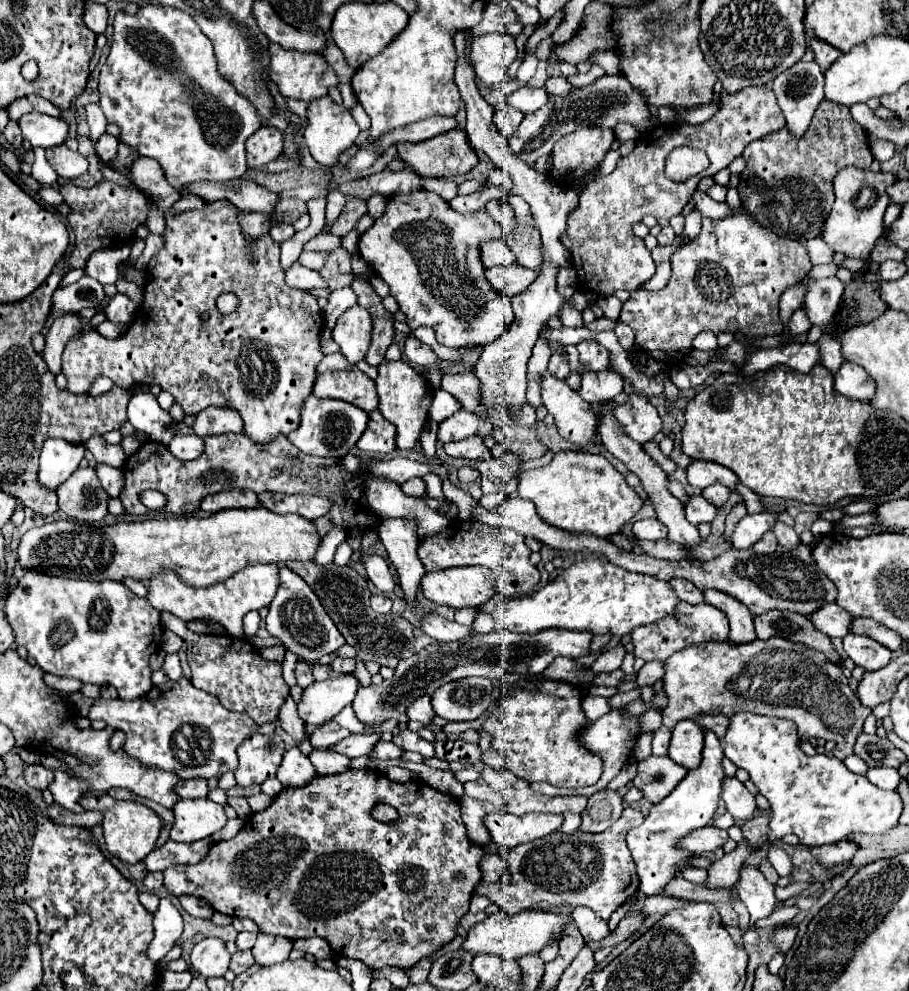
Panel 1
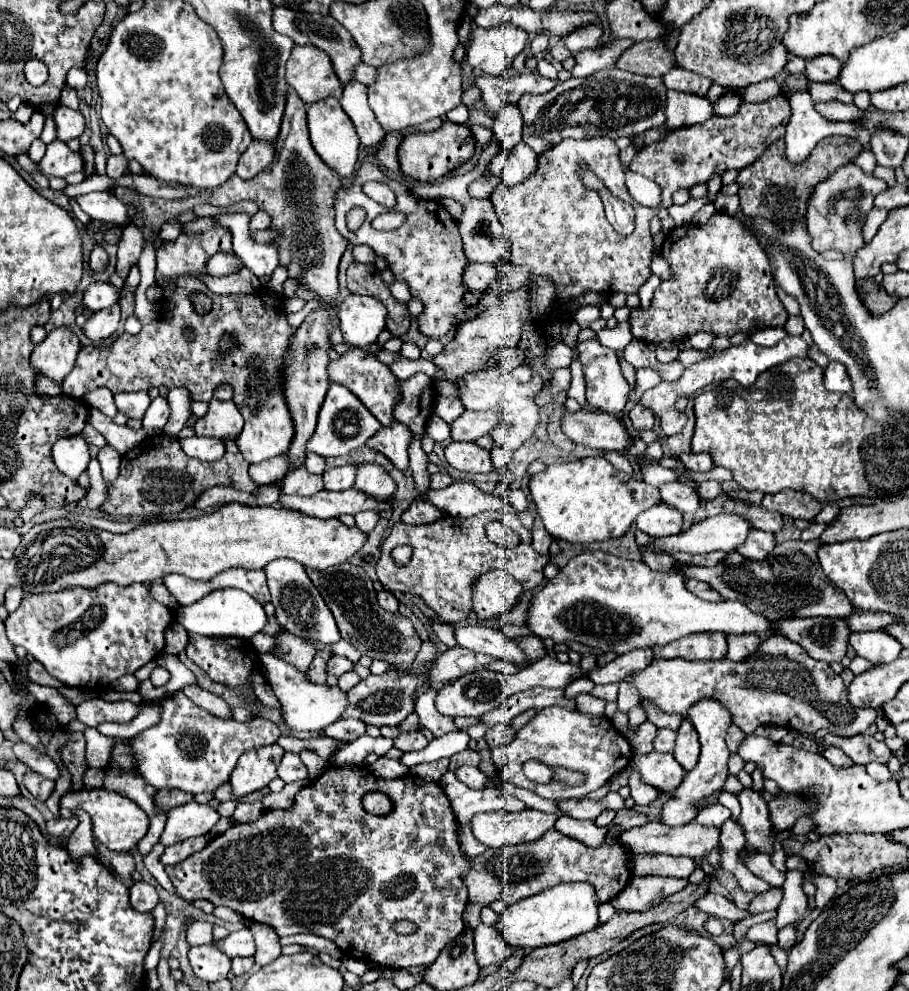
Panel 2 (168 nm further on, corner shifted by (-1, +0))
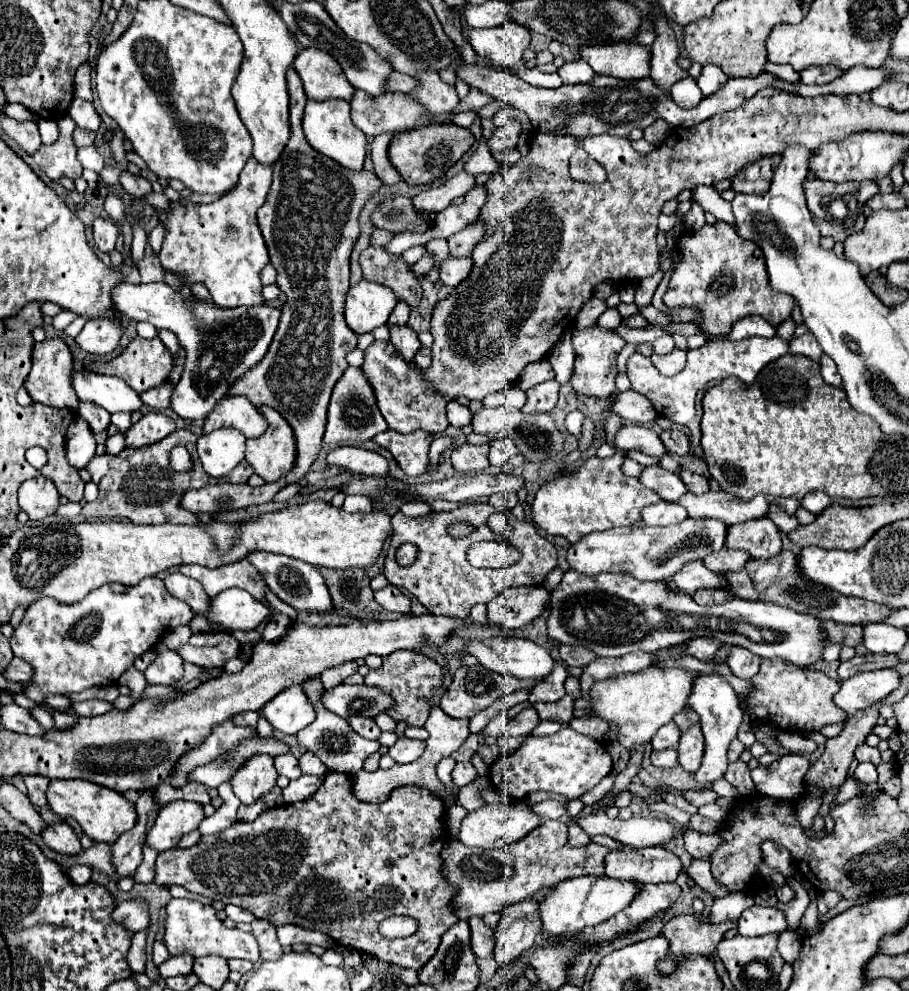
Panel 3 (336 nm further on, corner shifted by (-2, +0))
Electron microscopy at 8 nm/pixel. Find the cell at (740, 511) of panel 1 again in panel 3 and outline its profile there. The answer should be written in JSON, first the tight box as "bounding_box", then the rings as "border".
{"bounding_box":[802,492,832,514],"border":[[[812,492],[802,500],[802,506],[806,510],[810,510],[812,514],[820,514],[824,508],[828,508],[832,504],[832,498],[824,492]]]}

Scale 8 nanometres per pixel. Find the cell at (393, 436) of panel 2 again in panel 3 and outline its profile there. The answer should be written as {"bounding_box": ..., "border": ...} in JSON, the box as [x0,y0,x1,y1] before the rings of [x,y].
{"bounding_box":[374,430,432,476],"border":[[[386,430],[374,436],[374,442],[390,450],[394,460],[408,476],[422,476],[430,472],[428,448],[432,442],[432,434],[420,430],[412,434],[400,434],[394,430]]]}

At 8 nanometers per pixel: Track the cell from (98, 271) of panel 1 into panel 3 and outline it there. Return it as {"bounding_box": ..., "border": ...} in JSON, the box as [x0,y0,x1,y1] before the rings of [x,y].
{"bounding_box":[92,218,118,252],"border":[[[96,218],[92,222],[92,228],[94,228],[96,248],[100,248],[102,252],[114,250],[116,240],[118,240],[118,226],[116,226],[116,222],[110,220],[110,218]]]}

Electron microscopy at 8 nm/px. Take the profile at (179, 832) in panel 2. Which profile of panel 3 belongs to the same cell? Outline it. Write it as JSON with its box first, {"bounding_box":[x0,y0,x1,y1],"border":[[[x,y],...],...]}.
{"bounding_box":[144,800,204,852],"border":[[[172,800],[164,808],[160,808],[154,820],[154,826],[146,834],[144,844],[158,852],[176,848],[184,834],[200,826],[202,818],[204,818],[204,812],[198,802]]]}

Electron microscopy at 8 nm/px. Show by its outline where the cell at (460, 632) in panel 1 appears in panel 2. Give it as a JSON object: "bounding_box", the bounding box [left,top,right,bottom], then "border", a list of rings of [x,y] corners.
{"bounding_box":[455,624,525,664],"border":[[[477,624],[455,626],[455,640],[461,648],[491,654],[511,664],[521,664],[525,660],[519,646],[513,640],[509,640],[501,630],[493,630],[493,628],[477,626]]]}

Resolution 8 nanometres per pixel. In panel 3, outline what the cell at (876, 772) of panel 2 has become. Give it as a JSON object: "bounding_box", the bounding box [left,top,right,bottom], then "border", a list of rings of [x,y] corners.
{"bounding_box":[854,762,878,782],"border":[[[870,762],[858,764],[858,768],[854,770],[854,778],[856,778],[856,780],[860,780],[860,782],[876,782],[876,780],[878,780],[876,766],[874,766],[874,764],[870,764]]]}

